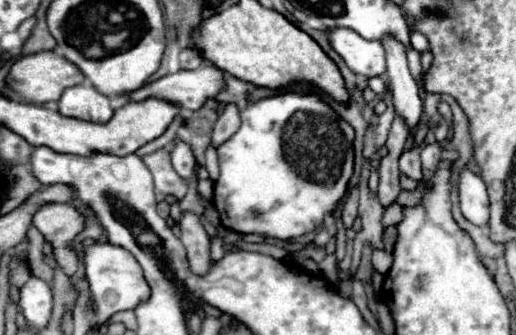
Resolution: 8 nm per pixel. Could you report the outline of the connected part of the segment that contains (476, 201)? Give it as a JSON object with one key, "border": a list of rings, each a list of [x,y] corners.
{"border":[[[461,171],[461,175],[459,175],[459,201],[461,201],[461,211],[467,221],[471,221],[477,227],[489,223],[487,185],[479,175],[475,175],[471,171]]]}

